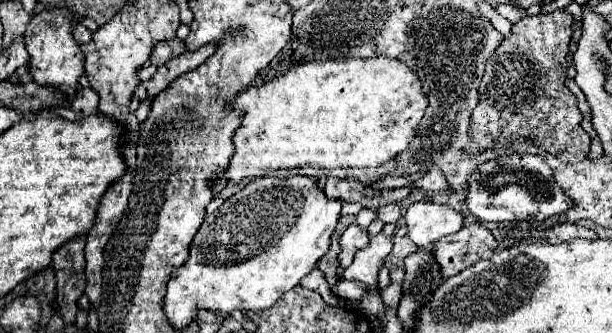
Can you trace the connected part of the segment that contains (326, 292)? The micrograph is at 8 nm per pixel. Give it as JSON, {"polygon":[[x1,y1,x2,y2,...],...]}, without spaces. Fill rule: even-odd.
{"polygon":[[314,268,308,276,304,276,302,280,300,280,300,284,304,286,304,288,310,288,310,290,316,290,326,302,332,302,332,304,340,304,340,300,332,294,332,288,328,286,328,282,326,282,326,278,324,278,324,272,320,270,320,268]]}

